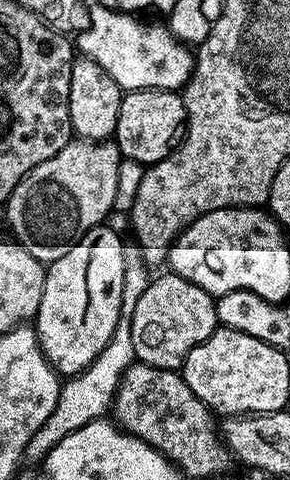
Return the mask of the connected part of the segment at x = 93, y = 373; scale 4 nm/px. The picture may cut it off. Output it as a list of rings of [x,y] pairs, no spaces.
[[[134,243],[128,244],[124,248],[123,254],[125,255],[125,279],[121,287],[121,311],[117,319],[117,327],[113,331],[109,343],[105,343],[105,351],[101,351],[101,355],[97,355],[97,359],[93,359],[90,367],[60,384],[57,407],[53,407],[53,415],[49,415],[49,419],[45,419],[45,423],[41,423],[37,435],[33,435],[33,439],[29,439],[25,454],[28,462],[30,460],[32,463],[42,461],[43,456],[50,449],[57,447],[57,443],[61,443],[61,439],[65,439],[65,435],[85,427],[85,423],[106,418],[112,408],[115,392],[119,389],[125,371],[130,365],[136,364],[133,351],[133,311],[137,311],[137,299],[141,299],[141,295],[145,295],[145,287],[149,280],[149,274],[147,274],[149,266],[144,261],[139,246]]]

